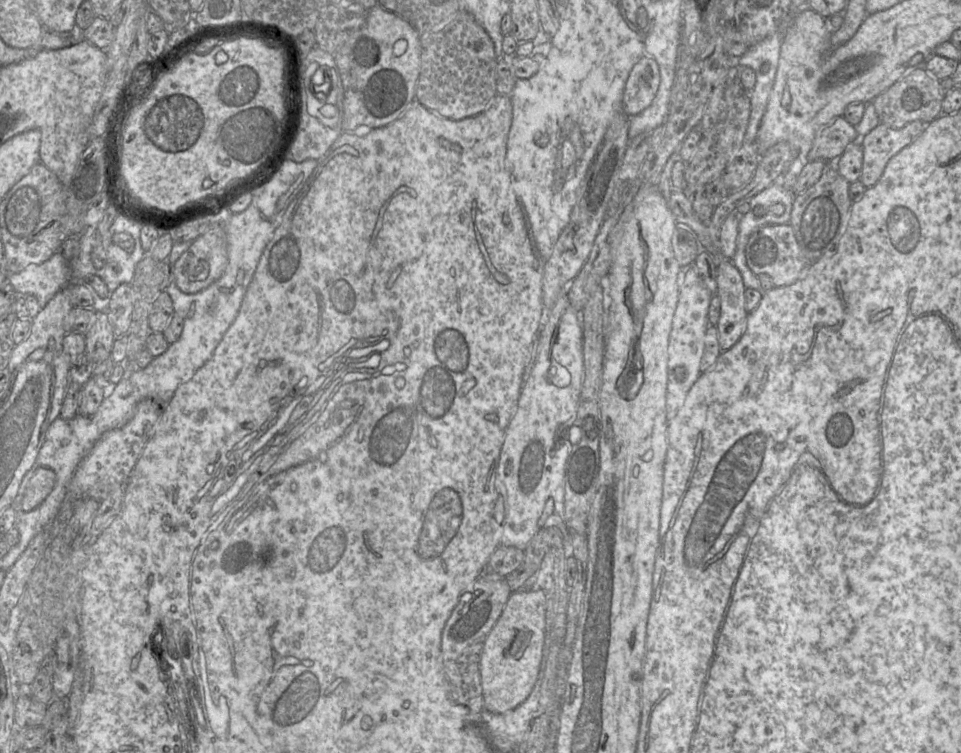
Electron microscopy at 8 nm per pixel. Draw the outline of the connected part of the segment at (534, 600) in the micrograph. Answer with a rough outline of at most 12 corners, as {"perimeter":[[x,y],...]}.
{"perimeter":[[513,592],[480,663],[485,710],[506,713],[541,671],[547,594]]}

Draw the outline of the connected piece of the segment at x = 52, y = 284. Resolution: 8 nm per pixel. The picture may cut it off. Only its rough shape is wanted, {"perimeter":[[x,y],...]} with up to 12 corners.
{"perimeter":[[57,251],[43,263],[9,273],[16,295],[43,308],[71,285],[70,263]]}

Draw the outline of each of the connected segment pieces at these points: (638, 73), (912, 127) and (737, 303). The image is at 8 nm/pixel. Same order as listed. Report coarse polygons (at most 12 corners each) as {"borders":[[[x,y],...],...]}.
{"borders":[[[640,58],[629,73],[622,111],[638,115],[660,85],[657,62]],[[926,123],[879,124],[859,138],[866,188],[888,161],[910,145]],[[732,263],[717,265],[721,351],[743,335],[745,285]]]}

